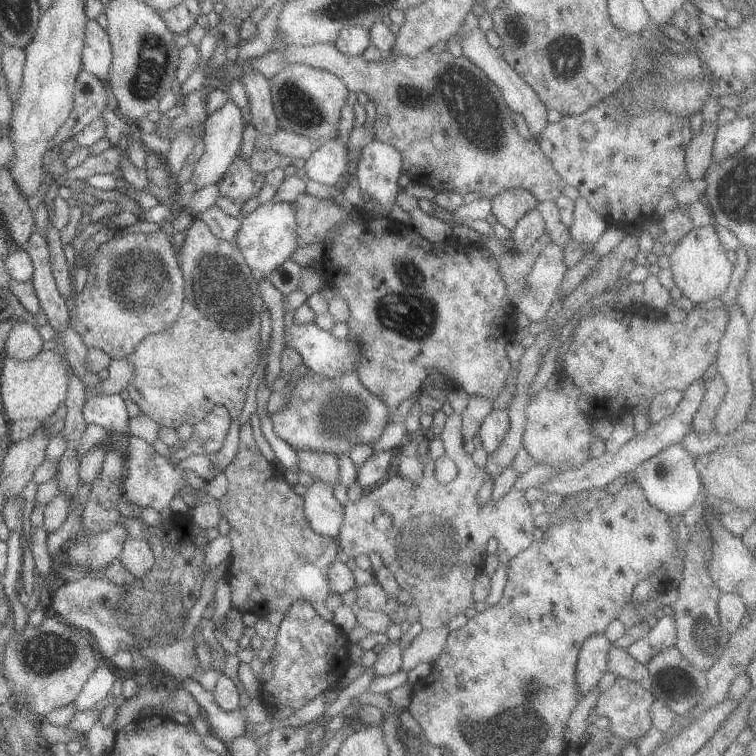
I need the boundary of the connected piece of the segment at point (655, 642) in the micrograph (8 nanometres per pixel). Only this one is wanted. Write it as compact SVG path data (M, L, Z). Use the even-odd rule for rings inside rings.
M657 615L656 623L649 628L645 636L624 648L624 651L638 663L646 665L647 661L661 652L664 648L676 645L675 617L670 615Z

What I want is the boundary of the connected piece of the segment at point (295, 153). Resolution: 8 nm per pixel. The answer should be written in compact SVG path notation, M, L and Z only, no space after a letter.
M277 129L272 135L264 135L256 132L254 149L271 149L291 159L307 160L312 152L315 152L324 141L311 140L291 131Z

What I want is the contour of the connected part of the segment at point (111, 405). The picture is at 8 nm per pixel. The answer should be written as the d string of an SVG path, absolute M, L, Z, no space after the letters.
M118 393L110 395L95 395L82 404L81 414L86 424L101 426L109 436L128 436L128 420L124 400Z

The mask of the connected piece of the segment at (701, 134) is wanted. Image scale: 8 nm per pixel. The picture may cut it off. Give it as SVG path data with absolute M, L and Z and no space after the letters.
M703 121L697 134L692 134L691 140L684 148L684 169L689 179L703 179L712 153L714 134L718 127L717 121Z

